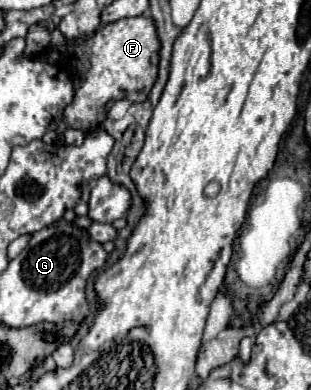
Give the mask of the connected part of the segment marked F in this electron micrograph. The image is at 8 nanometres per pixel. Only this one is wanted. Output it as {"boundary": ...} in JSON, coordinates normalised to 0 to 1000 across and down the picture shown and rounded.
{"boundary":[[[405,44],[347,64],[328,64],[296,95],[238,121],[238,218],[244,249],[212,274],[206,295],[225,326],[277,341],[302,336],[347,300],[347,269],[379,254],[418,254],[450,264],[476,249],[514,162],[514,100],[489,44]]]}

